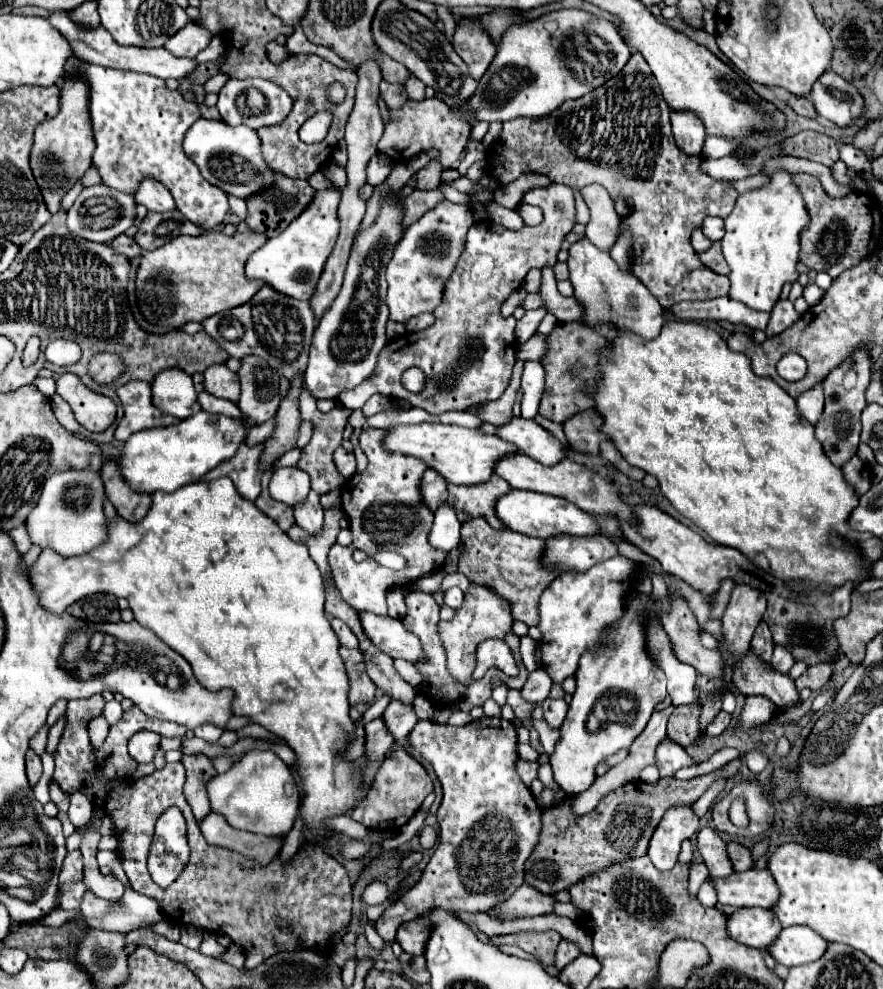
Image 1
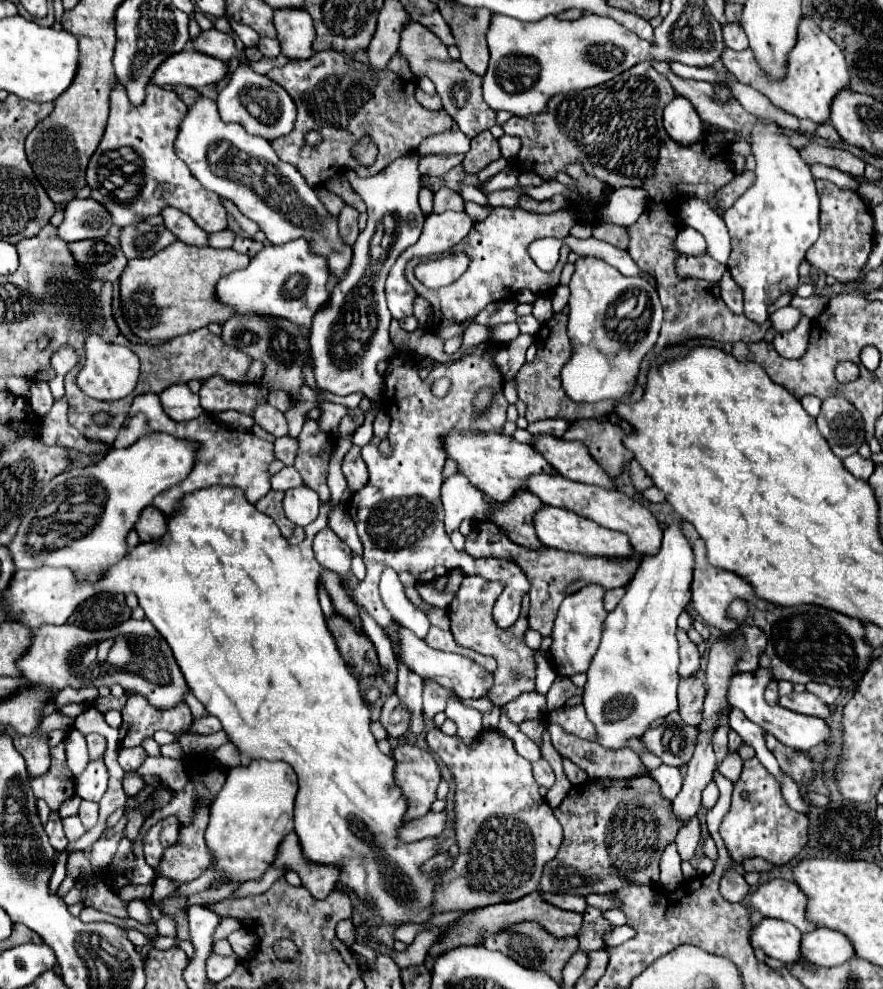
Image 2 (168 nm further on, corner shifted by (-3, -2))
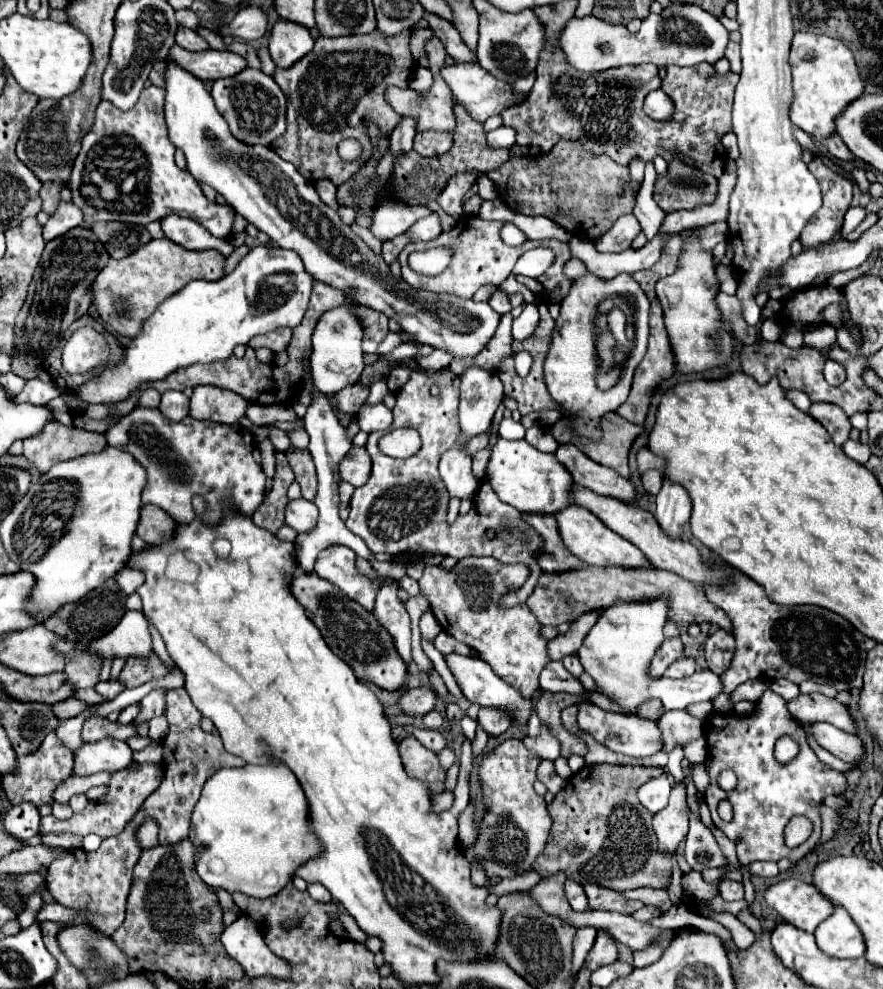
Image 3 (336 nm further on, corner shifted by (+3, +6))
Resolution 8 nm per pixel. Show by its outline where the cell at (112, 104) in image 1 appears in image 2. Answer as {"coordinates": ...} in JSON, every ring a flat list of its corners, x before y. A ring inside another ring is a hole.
{"coordinates":[[120,84,114,86,104,138,86,170,86,184,92,190,90,196,106,206,114,226,124,228,148,216,158,216,166,206,174,206,208,234,226,230,228,216,220,196,208,192,174,152,174,140,186,110,188,106,172,90,164,90,156,84,146,88,142,106,132,106,126,90,122,90]]}

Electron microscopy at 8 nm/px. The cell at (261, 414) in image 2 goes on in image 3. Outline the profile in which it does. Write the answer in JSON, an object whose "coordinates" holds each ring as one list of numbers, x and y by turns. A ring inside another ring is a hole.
{"coordinates":[[270,424,268,428,270,428,270,440,274,442,276,450,278,450,278,452,286,452,286,450,288,450,288,446,290,446,288,436,286,436,280,428,276,428,276,424]]}

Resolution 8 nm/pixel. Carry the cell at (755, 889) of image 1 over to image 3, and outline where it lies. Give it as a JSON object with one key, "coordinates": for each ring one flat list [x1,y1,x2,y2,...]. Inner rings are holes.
{"coordinates":[[786,878,768,886,764,900,786,922,804,932,814,932,816,926,834,912,834,906,816,892,812,884,796,878]]}

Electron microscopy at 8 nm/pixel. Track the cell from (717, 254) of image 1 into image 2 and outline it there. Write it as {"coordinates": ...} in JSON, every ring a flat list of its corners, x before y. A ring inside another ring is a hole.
{"coordinates":[[708,254,704,256,680,256,676,262,676,274,678,278,700,278,708,282,718,282,722,274,726,272,726,266,710,258]]}

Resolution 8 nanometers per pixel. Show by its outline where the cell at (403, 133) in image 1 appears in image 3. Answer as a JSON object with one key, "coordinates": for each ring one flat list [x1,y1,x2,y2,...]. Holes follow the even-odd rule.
{"coordinates":[[374,30,370,34,364,34,364,36,342,36,342,38,318,36,316,44,314,44,314,50,308,52,298,62,294,62,290,68,276,66,274,80,288,98,288,112,286,112,288,128,280,138,276,138,272,142,274,152,280,158,292,162,300,170,300,174,304,174,304,178,308,178,308,182,328,178,336,186,340,186,348,178,352,178,364,166,364,162,368,162,368,158,374,152,374,142,368,134,368,124,370,122,376,124,378,130,382,132,382,136,390,136,390,132,402,120,402,116,386,102,384,90,388,86,408,88,408,80,410,80,412,66,414,66,412,54,408,50,408,42,410,42,410,30,404,30,402,34,392,36,392,38,380,34,378,30],[350,136,362,140,362,146,364,146,362,164,360,162,344,162,338,156,338,150,336,150,338,142,344,140,344,138,350,138]]}

